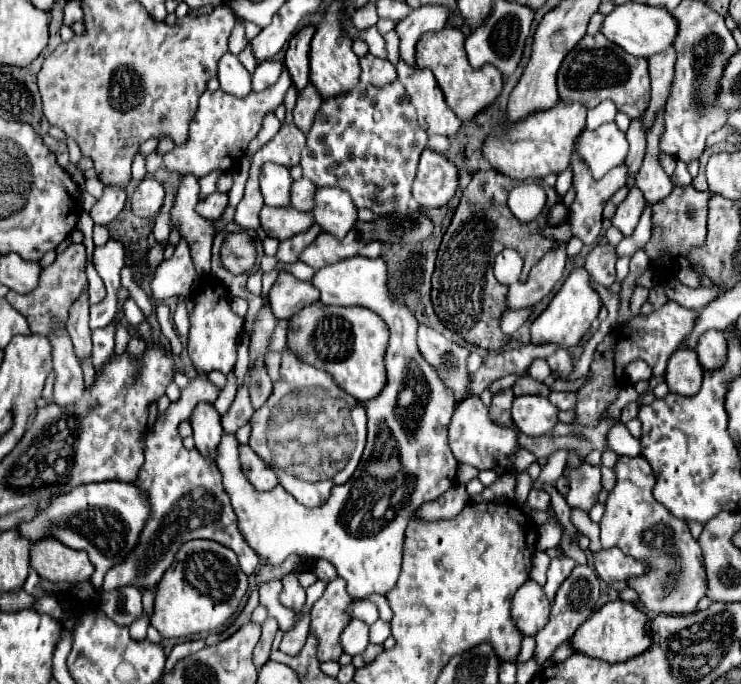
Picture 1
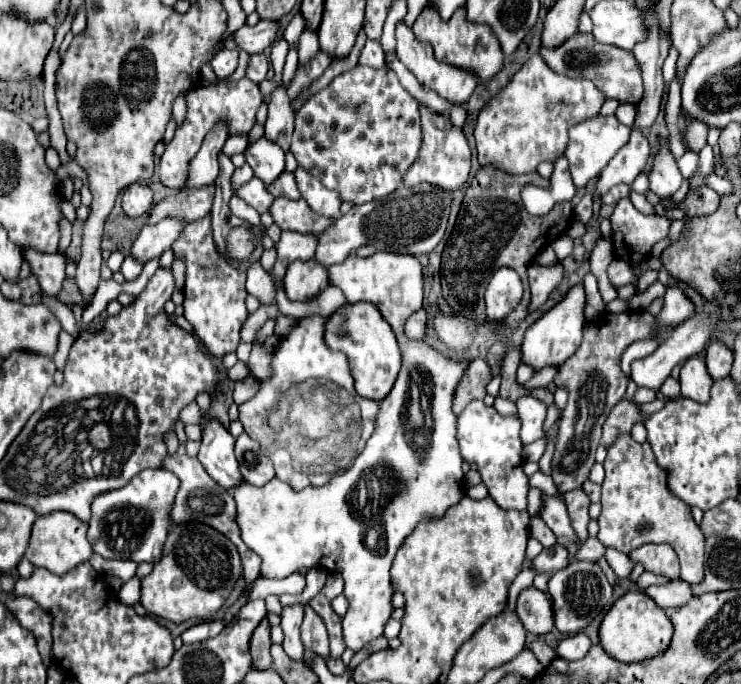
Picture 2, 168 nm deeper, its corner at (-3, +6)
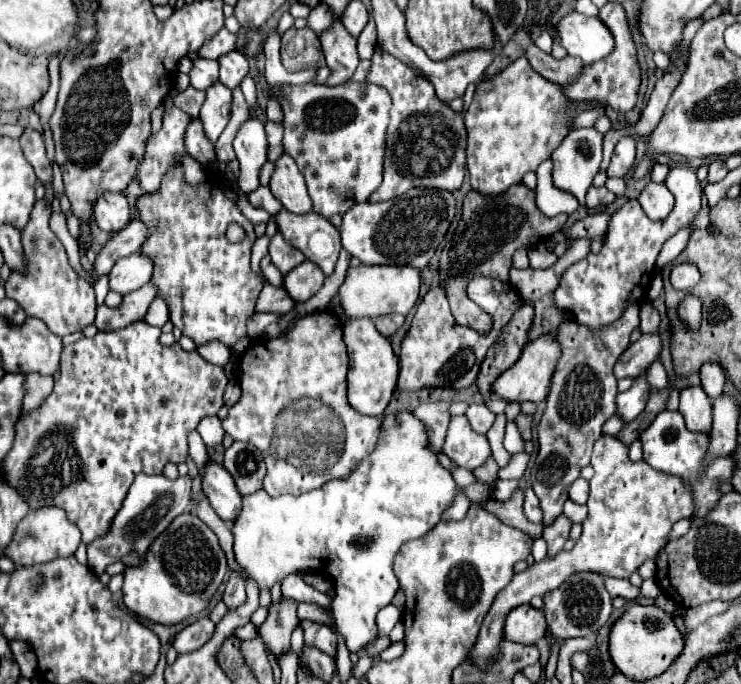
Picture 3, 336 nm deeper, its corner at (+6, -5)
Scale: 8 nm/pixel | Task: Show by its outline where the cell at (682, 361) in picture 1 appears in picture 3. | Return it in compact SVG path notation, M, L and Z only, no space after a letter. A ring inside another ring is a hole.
M693 386L681 390L679 412L683 414L689 430L709 434L709 428L713 424L713 404L711 398L703 392L703 388Z

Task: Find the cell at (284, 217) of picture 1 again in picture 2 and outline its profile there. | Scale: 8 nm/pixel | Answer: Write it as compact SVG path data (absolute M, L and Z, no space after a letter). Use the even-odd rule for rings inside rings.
M278 197L278 199L274 199L274 203L270 207L270 215L282 231L320 235L332 223L332 219L326 219L326 217L314 213L302 199L292 201L286 197Z

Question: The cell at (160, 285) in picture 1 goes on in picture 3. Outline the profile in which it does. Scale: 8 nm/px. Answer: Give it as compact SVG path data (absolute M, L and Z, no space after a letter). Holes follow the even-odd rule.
M145 320L129 324L121 330L113 332L99 332L95 338L83 338L71 346L65 346L63 356L61 356L61 370L59 370L59 380L55 382L55 388L51 396L43 402L43 406L23 420L17 422L17 434L11 452L5 456L5 462L1 464L5 472L5 480L15 486L27 500L31 508L41 508L41 506L61 506L67 510L67 516L71 522L75 522L81 530L81 540L85 544L91 544L93 540L105 536L109 532L109 524L113 522L113 516L117 516L117 508L121 508L127 490L137 474L163 474L163 468L167 462L185 462L189 456L189 446L187 446L187 434L197 428L197 424L205 416L215 416L219 408L223 406L223 392L227 386L227 378L223 374L223 368L203 360L197 352L183 352L181 346L163 346L159 344L159 334L161 330L157 326L149 326Z

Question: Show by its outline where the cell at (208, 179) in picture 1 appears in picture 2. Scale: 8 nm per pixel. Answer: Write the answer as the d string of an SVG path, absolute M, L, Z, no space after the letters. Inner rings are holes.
M240 135L240 137L230 137L230 139L226 141L226 145L224 145L222 151L224 151L228 157L232 157L232 155L236 155L236 153L244 153L244 151L246 151L246 145L248 145L248 141L246 141L244 135Z

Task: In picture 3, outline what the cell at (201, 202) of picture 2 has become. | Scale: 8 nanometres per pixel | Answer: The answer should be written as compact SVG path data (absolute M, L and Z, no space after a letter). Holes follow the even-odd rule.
M133 218L121 232L115 232L103 246L103 250L97 254L97 260L93 262L91 280L97 282L99 276L107 274L119 258L139 252L145 238L147 238L147 226L141 220Z

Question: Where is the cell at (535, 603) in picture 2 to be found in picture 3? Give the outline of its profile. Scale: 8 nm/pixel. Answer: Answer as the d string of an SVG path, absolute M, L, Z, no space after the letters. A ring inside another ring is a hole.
M531 604L513 608L505 618L503 638L519 644L537 644L545 636L545 616Z

